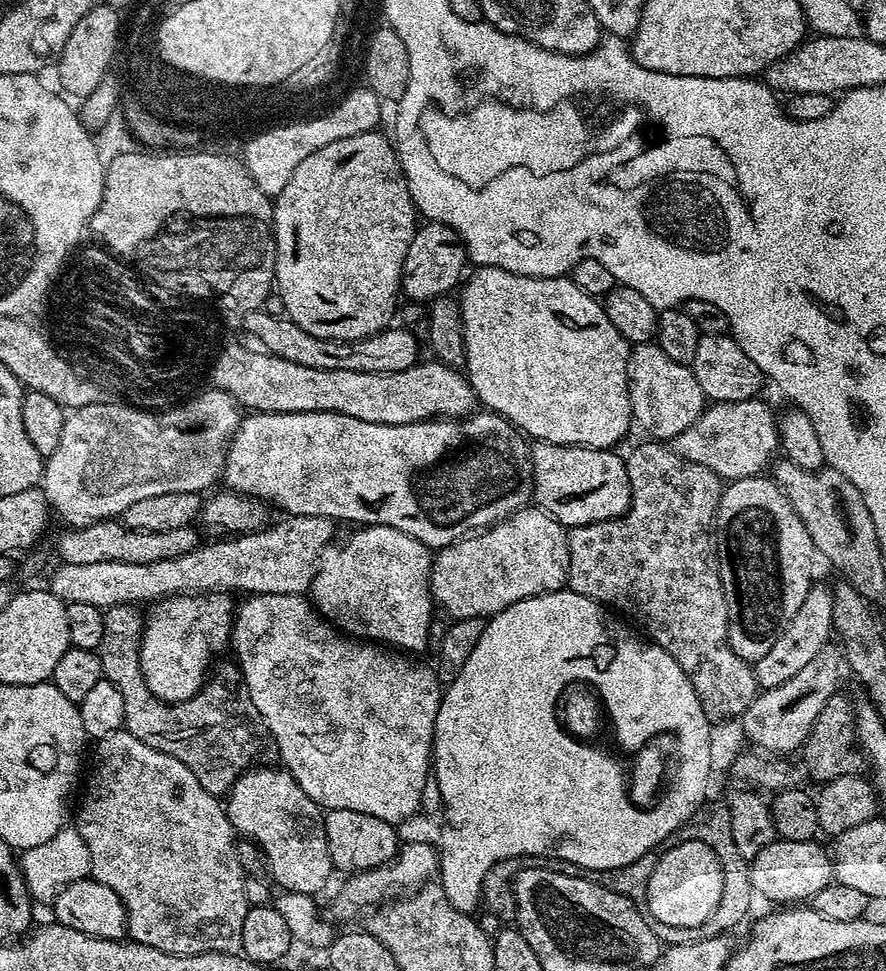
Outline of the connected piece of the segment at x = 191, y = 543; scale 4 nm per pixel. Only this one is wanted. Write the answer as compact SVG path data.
M119 519L98 520L85 528L72 528L64 532L57 542L60 551L59 559L65 564L85 564L86 562L126 562L141 564L142 562L162 562L166 558L178 558L178 554L190 554L200 547L202 537L196 533L195 527L164 530L162 532L139 532L130 530Z

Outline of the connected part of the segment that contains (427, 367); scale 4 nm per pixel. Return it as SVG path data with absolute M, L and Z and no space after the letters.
M234 343L227 345L212 384L219 391L230 394L244 410L337 412L362 422L413 424L423 420L470 416L478 408L476 392L467 375L461 369L451 368L432 358L410 366L410 370L379 376L358 370L318 370L314 366L298 366L298 362L286 362L286 358L274 356L271 352L251 352Z

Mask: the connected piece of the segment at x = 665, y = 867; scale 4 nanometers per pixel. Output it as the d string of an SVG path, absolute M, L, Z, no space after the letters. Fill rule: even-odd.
M680 840L670 847L657 857L647 883L645 909L655 923L660 922L670 928L698 928L715 917L720 905L725 886L721 860L708 843L697 840Z

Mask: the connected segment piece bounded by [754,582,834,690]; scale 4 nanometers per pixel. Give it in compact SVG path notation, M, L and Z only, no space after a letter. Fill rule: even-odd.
M813 583L811 590L802 598L802 606L798 606L798 614L790 618L786 630L778 634L778 642L770 646L766 658L755 661L756 687L763 690L782 686L782 682L790 682L794 674L799 674L813 659L818 650L825 648L834 636L834 598L829 585Z

